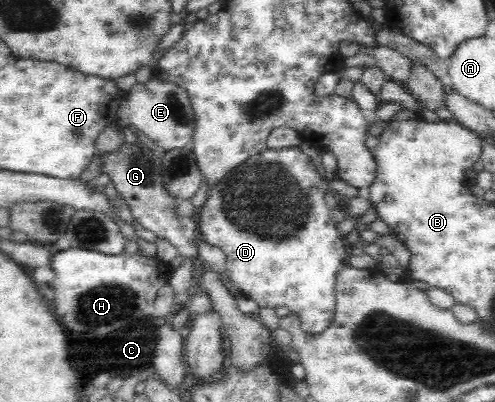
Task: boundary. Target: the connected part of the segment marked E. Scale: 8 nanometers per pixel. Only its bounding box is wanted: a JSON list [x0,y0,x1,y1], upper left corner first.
[117,77,194,150]

